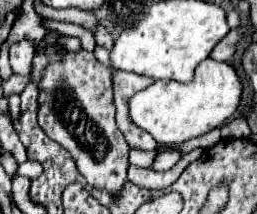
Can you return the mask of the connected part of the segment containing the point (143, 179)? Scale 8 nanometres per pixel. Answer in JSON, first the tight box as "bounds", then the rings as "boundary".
{"bounds":[129,149,203,191],"boundary":[[[193,149],[191,153],[183,155],[173,169],[169,169],[165,173],[157,173],[153,169],[141,169],[141,167],[131,165],[129,167],[129,181],[135,183],[137,187],[143,187],[143,189],[149,189],[149,191],[163,191],[163,189],[171,187],[179,179],[179,175],[183,173],[183,169],[189,163],[193,163],[195,159],[199,159],[201,155],[203,155],[203,149]]]}

